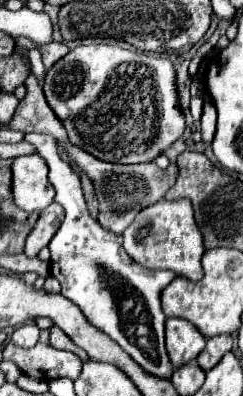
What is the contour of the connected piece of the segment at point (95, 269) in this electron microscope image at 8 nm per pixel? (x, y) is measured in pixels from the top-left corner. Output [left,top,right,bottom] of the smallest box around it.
[25,132,175,378]

